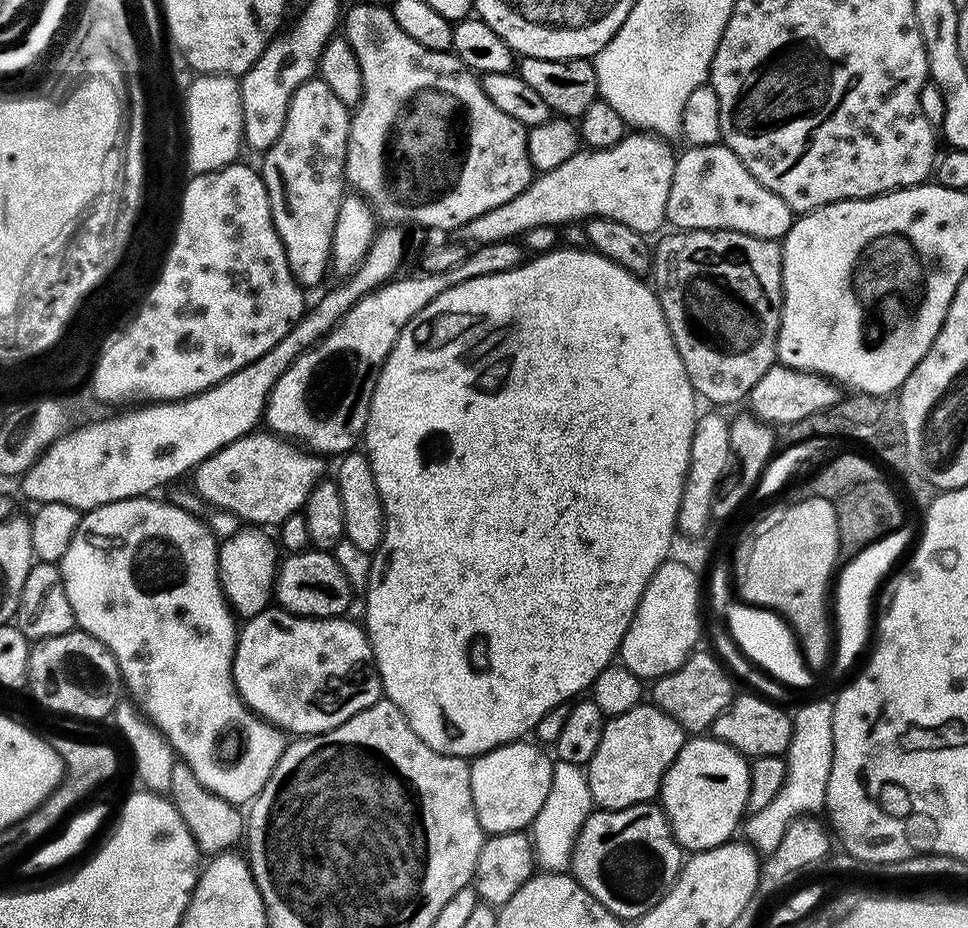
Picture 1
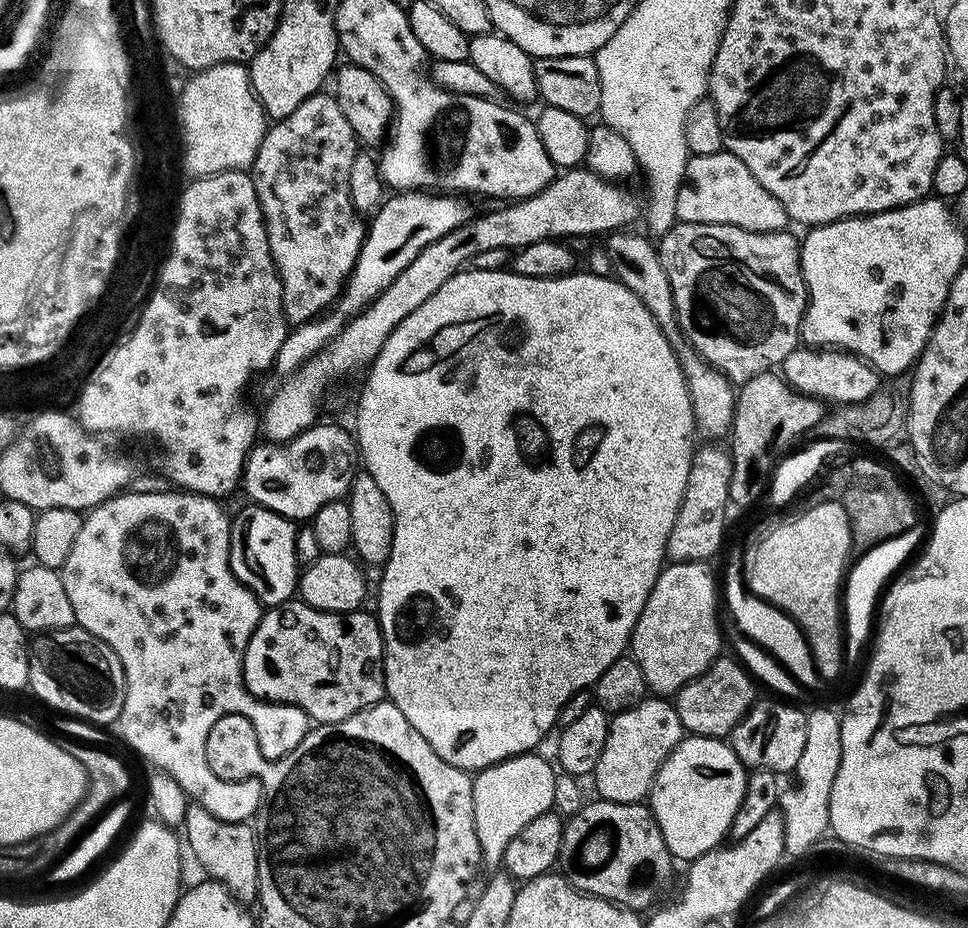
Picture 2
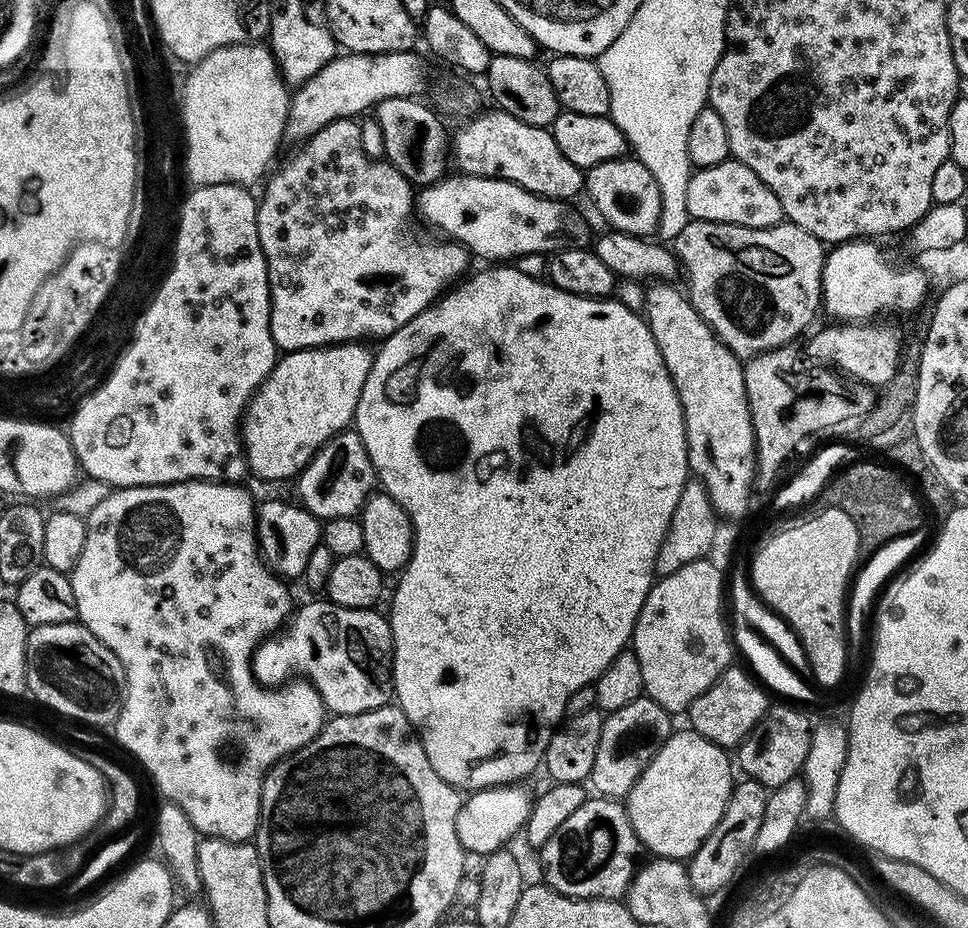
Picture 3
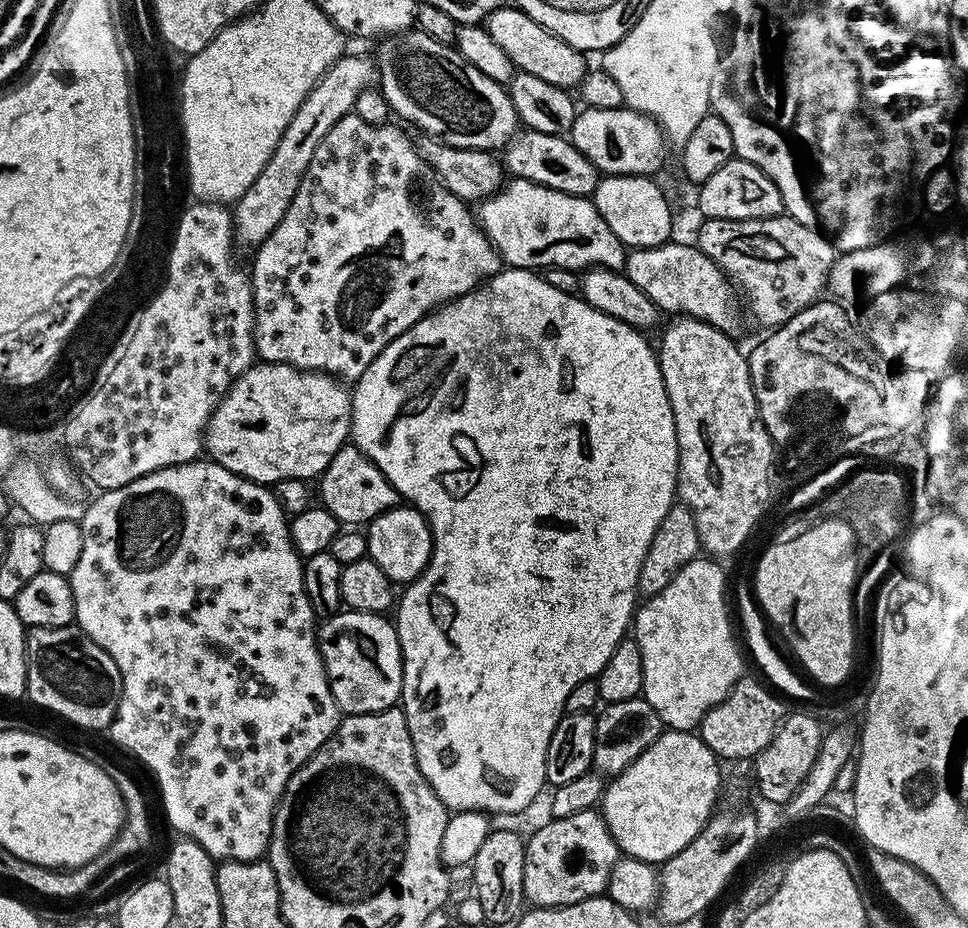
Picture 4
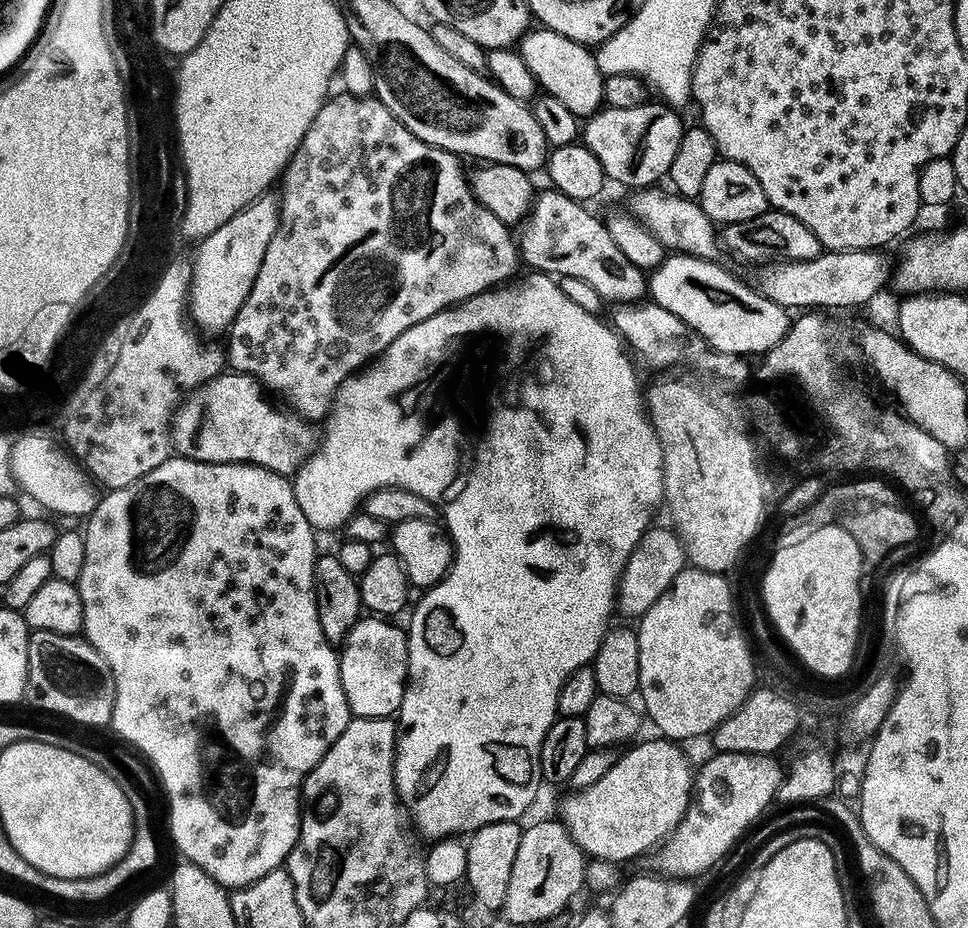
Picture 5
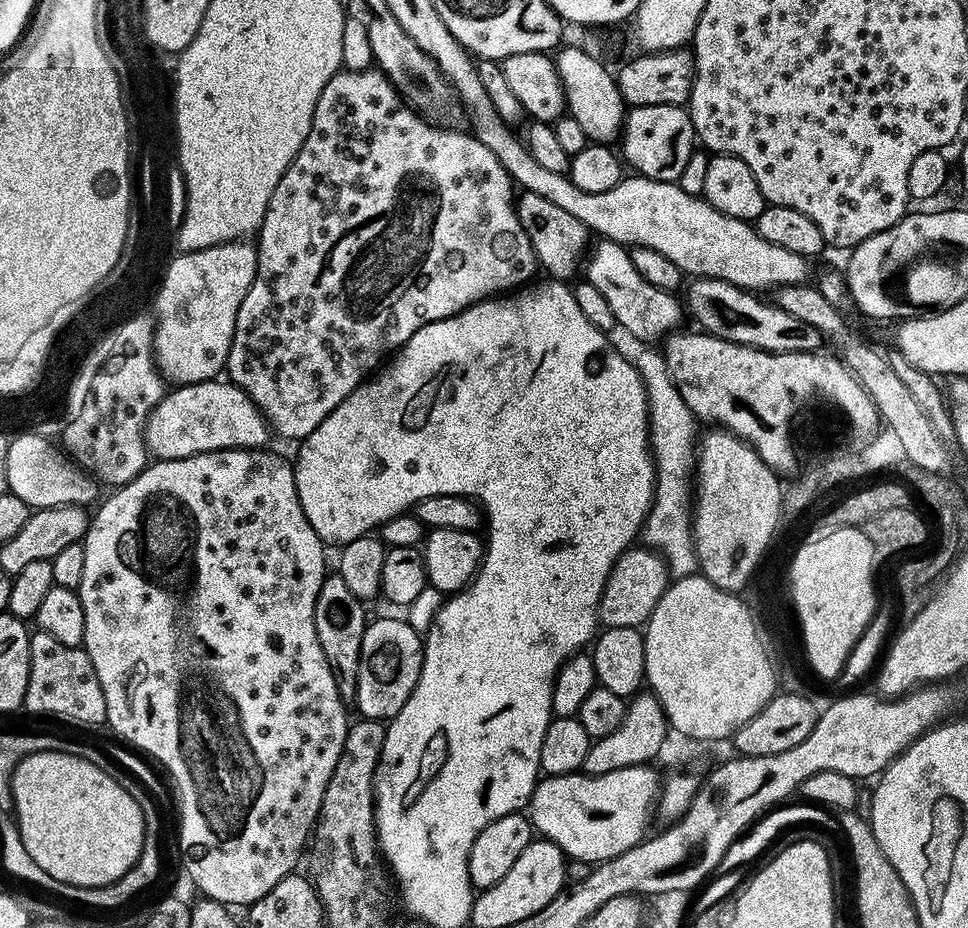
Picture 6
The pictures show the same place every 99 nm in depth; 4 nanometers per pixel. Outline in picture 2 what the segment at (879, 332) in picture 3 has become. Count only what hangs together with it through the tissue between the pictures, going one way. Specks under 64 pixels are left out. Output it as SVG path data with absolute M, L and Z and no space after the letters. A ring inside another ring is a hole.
M824 346L796 347L783 362L782 375L797 392L824 402L833 400L836 406L861 404L878 387L878 373L867 360L843 350L829 350Z

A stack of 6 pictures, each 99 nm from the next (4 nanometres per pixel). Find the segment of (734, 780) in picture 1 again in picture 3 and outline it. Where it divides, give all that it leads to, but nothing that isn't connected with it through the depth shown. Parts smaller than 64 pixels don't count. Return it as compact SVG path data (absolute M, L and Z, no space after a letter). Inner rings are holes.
M691 730L673 731L666 742L654 754L654 758L642 770L638 782L629 790L626 797L628 817L638 834L641 845L650 850L653 857L664 857L687 861L702 846L702 842L712 833L714 826L722 818L732 793L734 764L728 761L729 753L714 742L702 738L702 734Z

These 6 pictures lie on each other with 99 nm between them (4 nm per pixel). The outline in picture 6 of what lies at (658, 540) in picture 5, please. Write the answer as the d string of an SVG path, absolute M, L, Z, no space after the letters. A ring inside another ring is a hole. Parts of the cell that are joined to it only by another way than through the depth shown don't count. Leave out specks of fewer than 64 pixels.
M647 546L629 548L616 559L616 565L610 570L600 599L599 623L604 628L640 628L647 624L669 583L668 564L659 552Z

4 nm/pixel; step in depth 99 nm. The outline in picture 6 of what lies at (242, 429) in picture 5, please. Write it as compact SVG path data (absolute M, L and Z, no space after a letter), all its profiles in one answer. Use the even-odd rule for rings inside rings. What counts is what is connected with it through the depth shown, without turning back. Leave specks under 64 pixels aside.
M224 378L173 387L164 399L158 402L158 406L154 406L146 425L146 443L149 453L156 460L181 460L197 456L200 452L217 452L227 448L263 449L267 445L264 443L267 442L268 436L270 437L268 423L264 420L264 415L257 410L256 403L239 386Z

